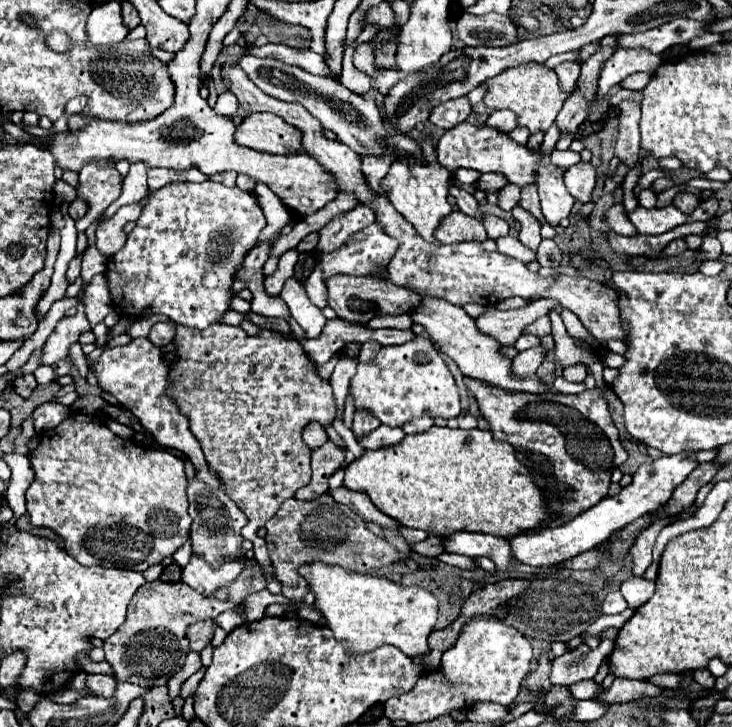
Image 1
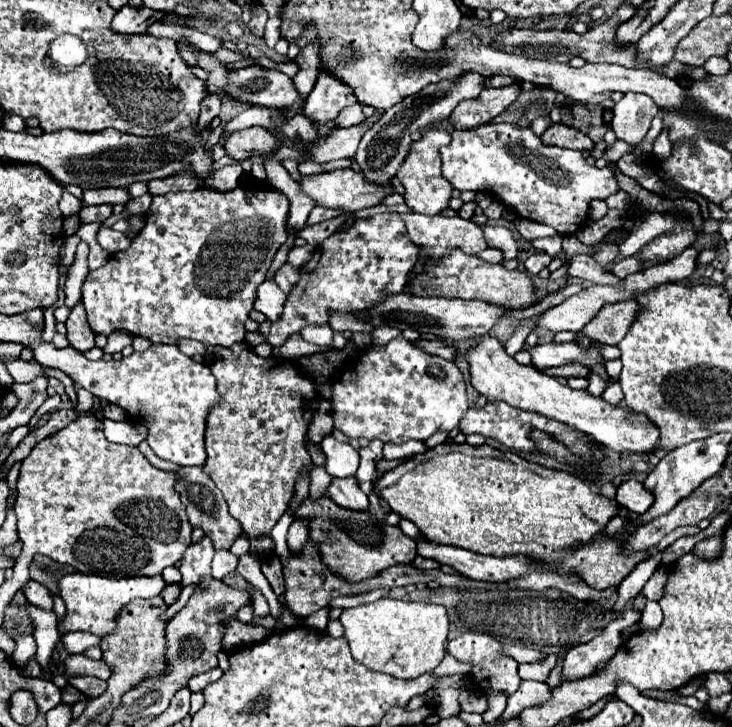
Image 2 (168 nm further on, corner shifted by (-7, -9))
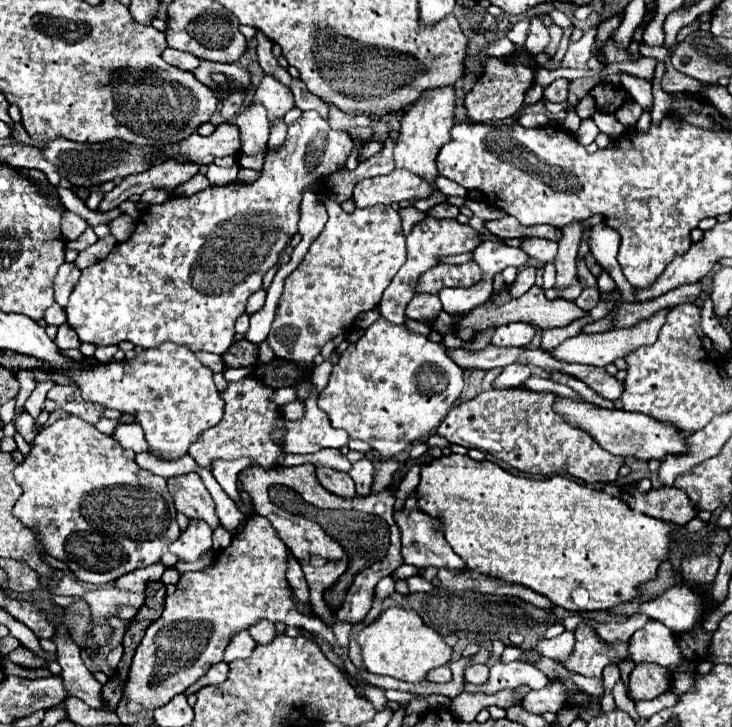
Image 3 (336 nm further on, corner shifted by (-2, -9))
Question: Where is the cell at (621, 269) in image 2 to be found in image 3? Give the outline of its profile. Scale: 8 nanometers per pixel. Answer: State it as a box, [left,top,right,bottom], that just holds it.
[576,286,600,311]

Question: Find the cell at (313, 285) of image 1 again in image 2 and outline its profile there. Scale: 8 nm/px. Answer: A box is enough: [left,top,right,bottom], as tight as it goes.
[329,310,373,334]

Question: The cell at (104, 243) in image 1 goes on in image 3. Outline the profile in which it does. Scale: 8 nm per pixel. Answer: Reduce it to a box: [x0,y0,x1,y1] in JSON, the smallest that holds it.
[66,228,98,252]

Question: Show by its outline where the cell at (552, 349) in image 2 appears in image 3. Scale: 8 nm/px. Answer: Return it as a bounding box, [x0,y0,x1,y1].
[552,310,666,366]

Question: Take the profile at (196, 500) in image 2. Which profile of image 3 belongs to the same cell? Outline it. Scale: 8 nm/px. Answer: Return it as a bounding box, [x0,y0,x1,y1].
[168,472,220,528]

